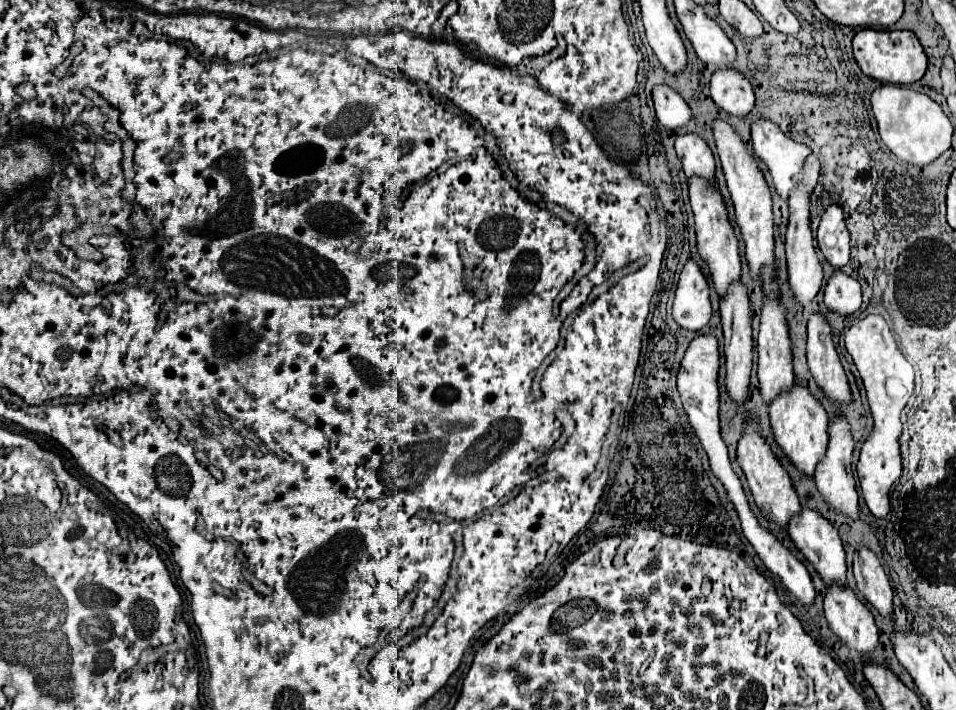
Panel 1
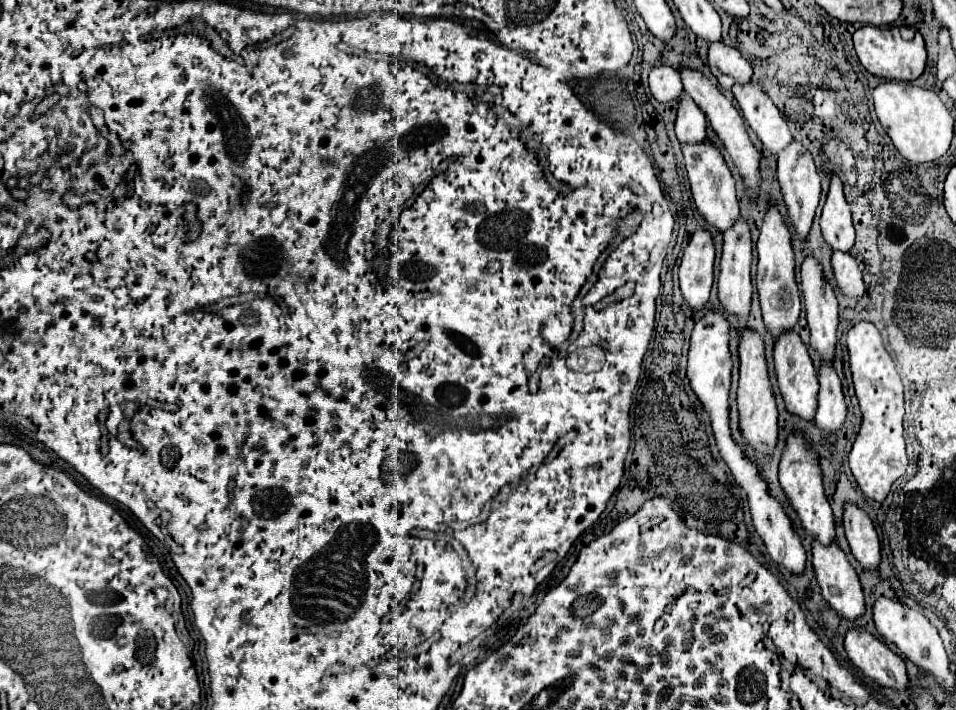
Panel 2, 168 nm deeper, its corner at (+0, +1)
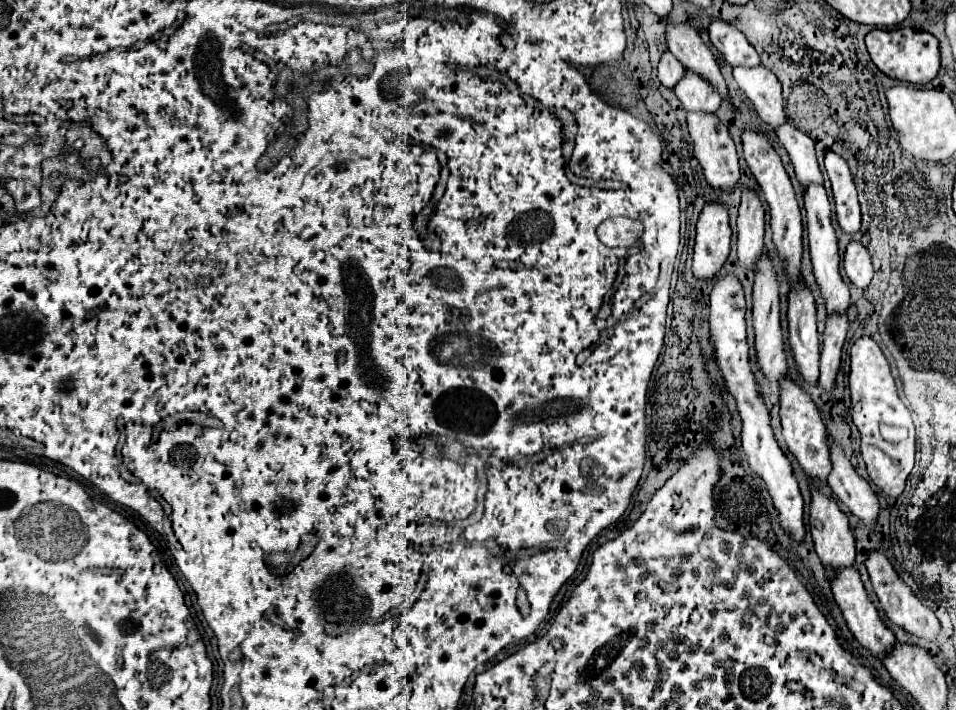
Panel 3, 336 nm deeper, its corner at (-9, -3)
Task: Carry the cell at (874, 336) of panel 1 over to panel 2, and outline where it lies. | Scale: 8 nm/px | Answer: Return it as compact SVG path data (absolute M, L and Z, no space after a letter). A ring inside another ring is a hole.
M871 321L855 323L847 333L849 363L853 373L855 395L863 411L861 431L849 453L849 467L867 499L885 501L891 485L905 473L909 459L903 441L903 381L895 369L891 355L883 345L879 329Z

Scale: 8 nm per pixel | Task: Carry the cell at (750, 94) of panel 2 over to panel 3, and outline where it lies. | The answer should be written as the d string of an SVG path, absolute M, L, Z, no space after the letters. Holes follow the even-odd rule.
M762 63L756 67L736 67L734 79L752 101L756 113L764 123L778 127L786 121L782 85L768 67L764 67Z

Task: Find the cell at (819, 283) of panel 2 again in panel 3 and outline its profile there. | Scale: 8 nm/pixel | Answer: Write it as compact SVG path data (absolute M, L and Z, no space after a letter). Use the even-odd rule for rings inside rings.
M810 183L804 189L804 209L806 209L808 239L810 239L810 257L812 257L812 265L814 265L816 283L820 285L824 299L826 299L826 309L828 309L828 313L832 313L832 311L844 313L850 305L850 291L848 291L848 285L842 281L840 271L838 271L838 263L840 263L838 241L836 241L836 233L834 233L834 227L832 227L830 201L828 201L828 193L826 193L824 185Z

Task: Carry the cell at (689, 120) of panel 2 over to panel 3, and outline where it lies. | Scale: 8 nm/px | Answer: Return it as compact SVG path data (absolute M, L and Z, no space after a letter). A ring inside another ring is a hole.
M694 71L684 73L684 79L674 87L676 97L684 105L686 111L704 111L704 113L716 113L722 99L716 95L716 87L712 87L708 81L700 79Z

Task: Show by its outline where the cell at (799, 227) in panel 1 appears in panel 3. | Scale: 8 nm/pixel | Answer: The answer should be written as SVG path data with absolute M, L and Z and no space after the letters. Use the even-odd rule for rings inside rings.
M790 121L782 123L774 131L790 155L790 161L794 165L796 179L800 181L800 185L806 187L808 183L824 183L822 173L818 169L816 153L814 153L814 141L804 131L794 127Z

